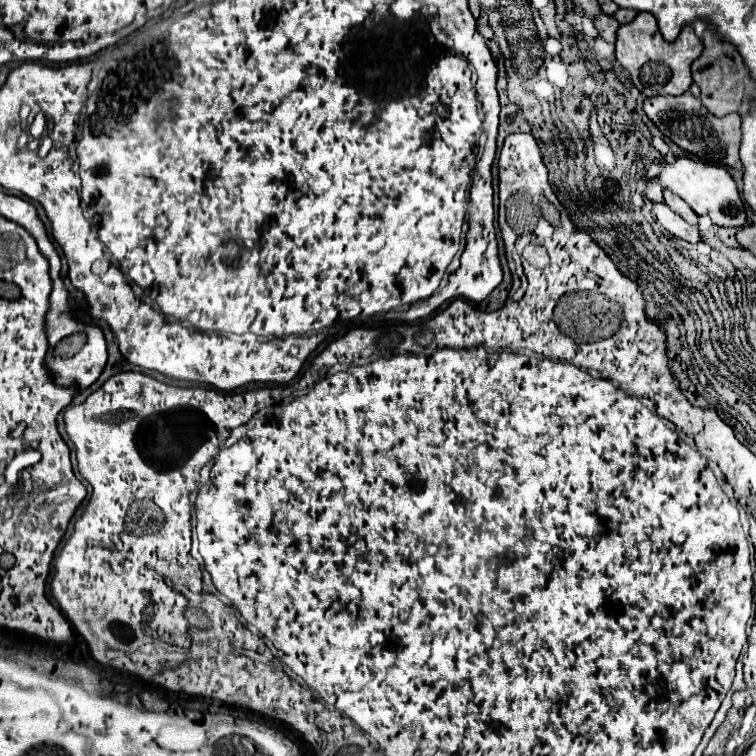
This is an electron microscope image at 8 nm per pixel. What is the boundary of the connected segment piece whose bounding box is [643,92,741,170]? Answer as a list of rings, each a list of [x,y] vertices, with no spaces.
[[[685,92],[681,96],[653,96],[645,98],[643,112],[655,126],[661,130],[663,136],[671,138],[679,148],[699,156],[701,160],[709,160],[711,164],[727,166],[733,170],[741,170],[739,160],[739,142],[741,142],[741,120],[739,114],[727,114],[725,118],[711,116],[703,104]]]

